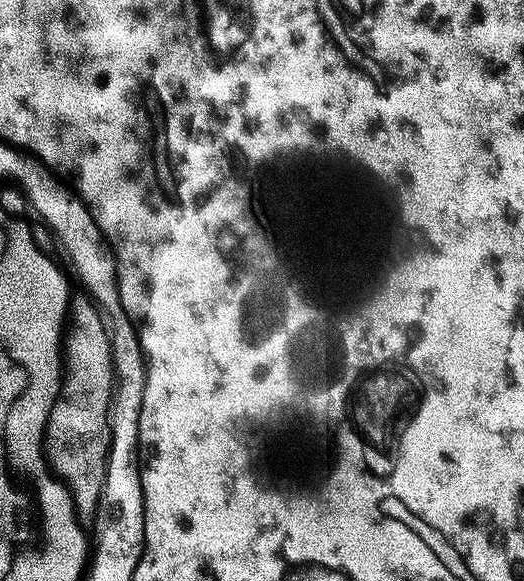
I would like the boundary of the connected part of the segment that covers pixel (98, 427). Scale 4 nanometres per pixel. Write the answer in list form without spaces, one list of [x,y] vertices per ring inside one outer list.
[[[82,294],[76,300],[74,297],[73,304],[73,320],[75,316],[76,328],[72,332],[70,329],[65,340],[65,375],[59,385],[59,397],[55,399],[55,405],[47,419],[47,428],[43,431],[43,454],[48,469],[63,481],[68,492],[72,492],[75,496],[95,496],[95,508],[103,512],[105,500],[103,500],[102,492],[106,481],[103,448],[107,448],[107,431],[113,427],[112,417],[109,415],[113,408],[111,338],[100,309],[93,303],[91,296]]]

